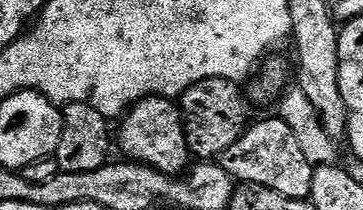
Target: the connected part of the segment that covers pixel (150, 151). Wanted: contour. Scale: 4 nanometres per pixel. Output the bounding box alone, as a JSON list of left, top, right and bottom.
[115,95,190,175]

